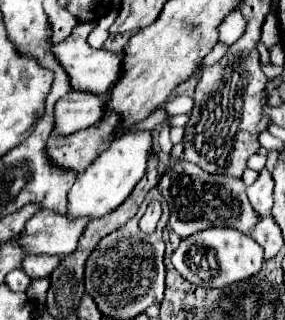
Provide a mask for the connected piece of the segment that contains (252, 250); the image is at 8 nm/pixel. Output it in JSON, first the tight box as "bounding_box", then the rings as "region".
{"bounding_box":[172,228,262,288],"region":[[[208,228],[182,238],[172,254],[174,268],[192,284],[204,288],[224,288],[232,282],[254,276],[262,268],[262,248],[246,234],[232,228]]]}

